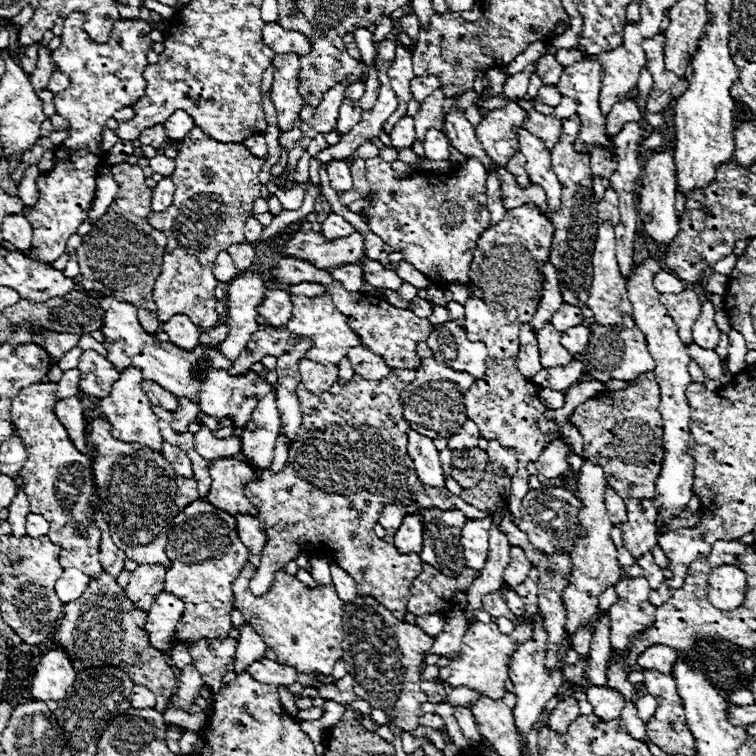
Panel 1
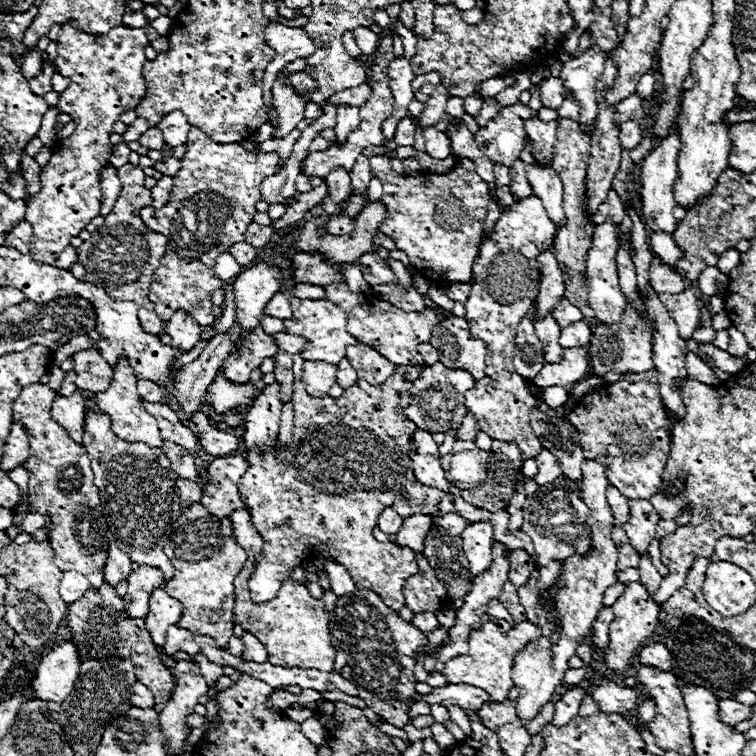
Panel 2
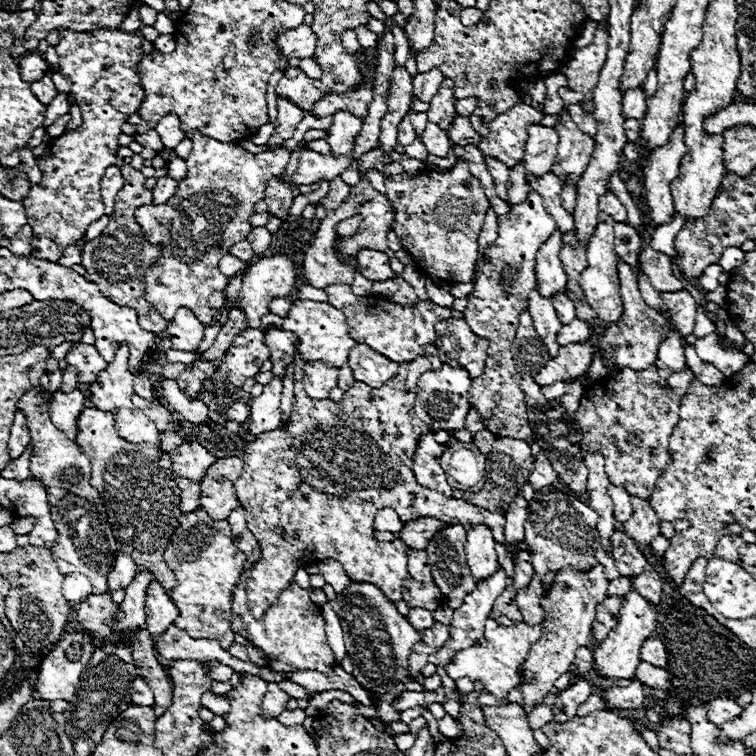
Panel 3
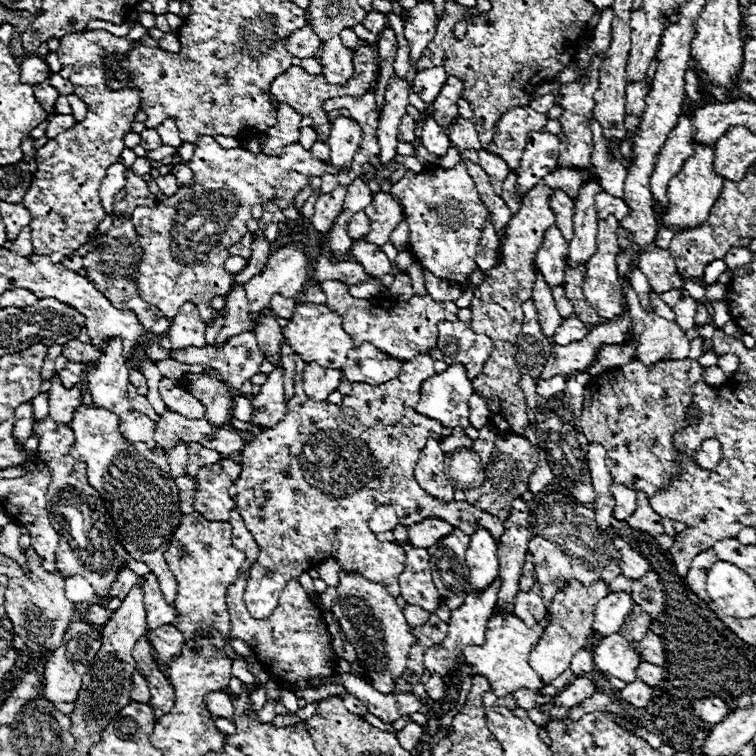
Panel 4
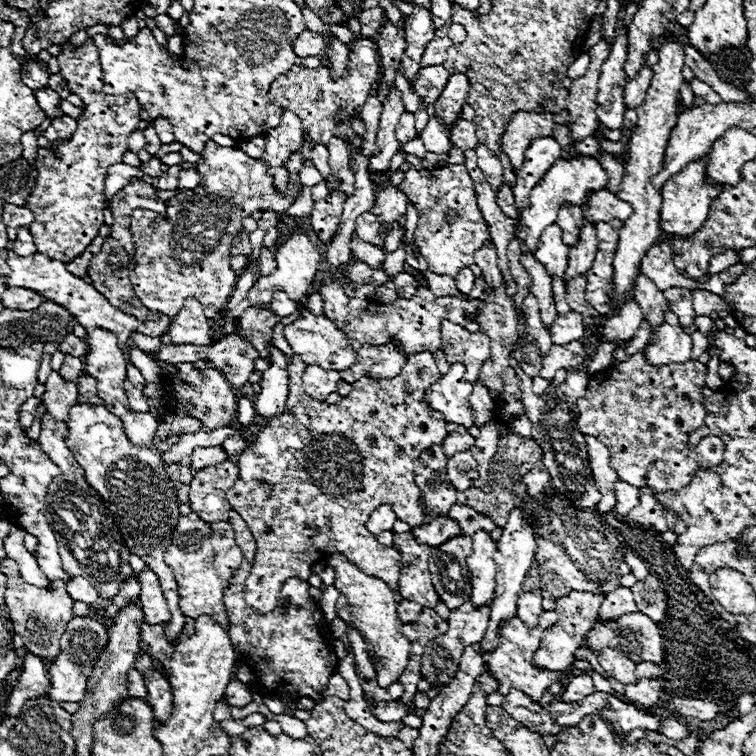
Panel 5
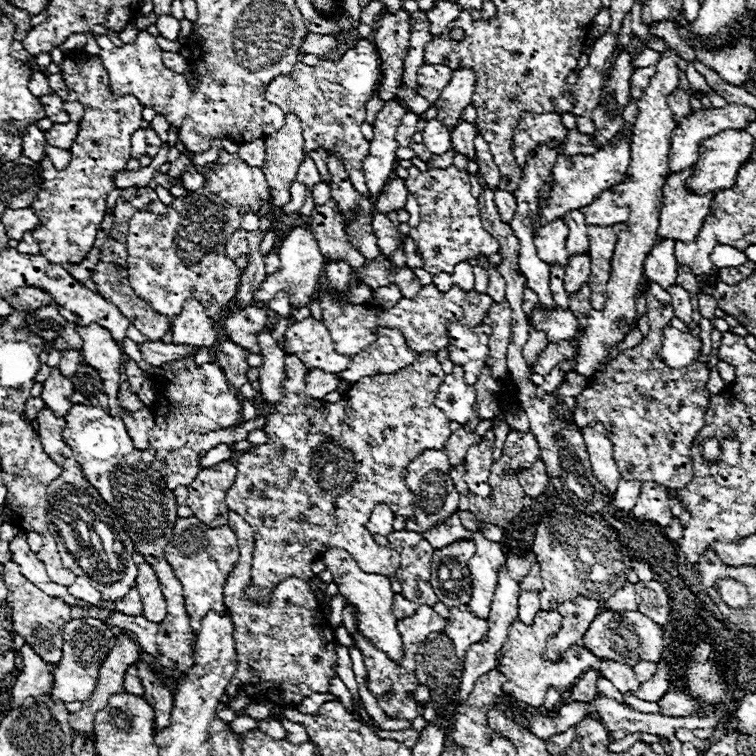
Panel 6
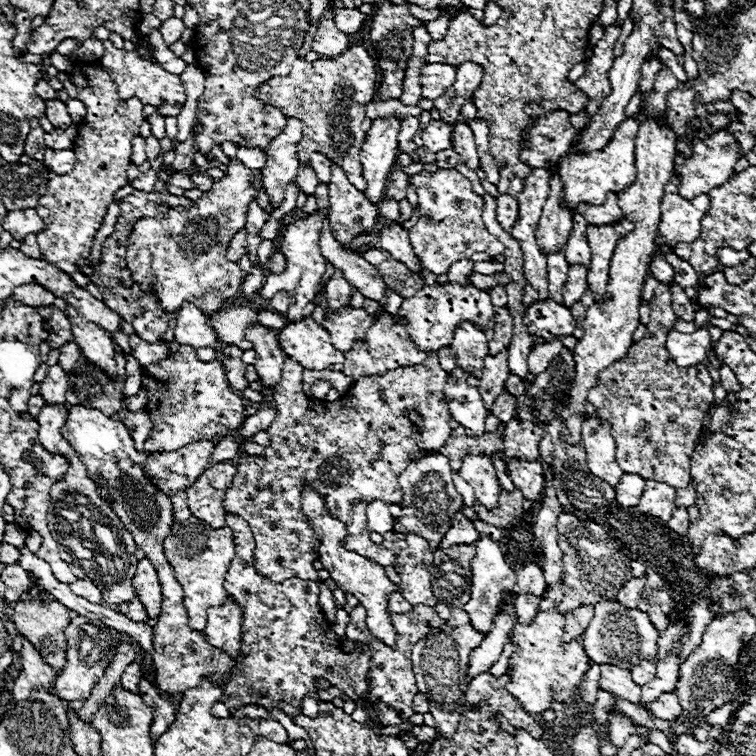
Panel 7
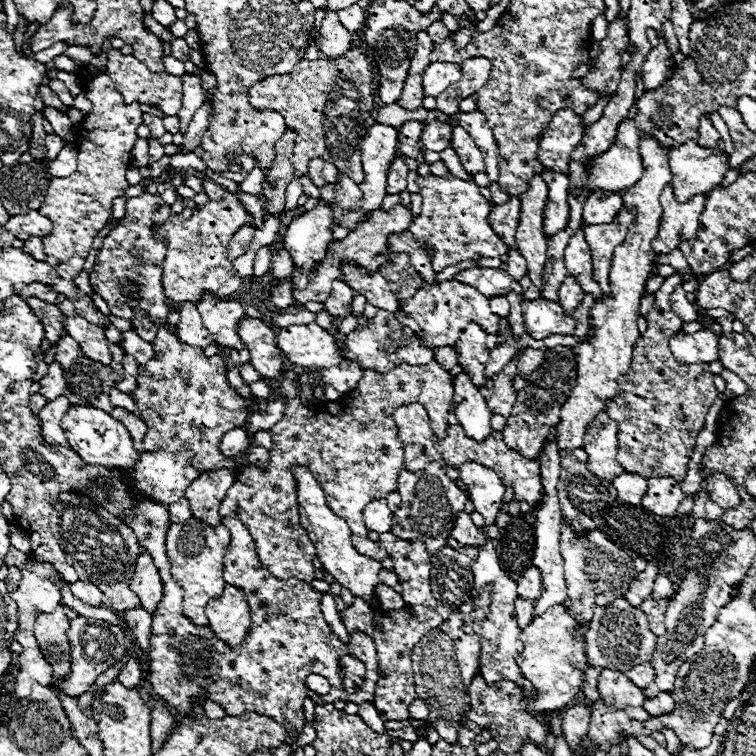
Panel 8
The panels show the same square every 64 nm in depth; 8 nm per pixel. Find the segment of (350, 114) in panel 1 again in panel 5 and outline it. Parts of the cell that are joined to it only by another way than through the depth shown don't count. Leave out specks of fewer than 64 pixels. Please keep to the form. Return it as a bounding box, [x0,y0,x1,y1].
[328,136,354,196]

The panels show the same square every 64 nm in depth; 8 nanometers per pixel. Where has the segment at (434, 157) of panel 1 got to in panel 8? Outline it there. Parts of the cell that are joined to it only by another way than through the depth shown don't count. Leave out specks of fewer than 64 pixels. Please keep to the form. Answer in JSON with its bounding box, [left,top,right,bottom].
[420,120,452,152]

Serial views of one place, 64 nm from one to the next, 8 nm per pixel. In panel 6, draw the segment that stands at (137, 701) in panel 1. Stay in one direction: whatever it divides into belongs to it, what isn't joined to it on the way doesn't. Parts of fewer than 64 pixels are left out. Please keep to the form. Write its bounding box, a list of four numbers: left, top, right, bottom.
[124,664,144,696]

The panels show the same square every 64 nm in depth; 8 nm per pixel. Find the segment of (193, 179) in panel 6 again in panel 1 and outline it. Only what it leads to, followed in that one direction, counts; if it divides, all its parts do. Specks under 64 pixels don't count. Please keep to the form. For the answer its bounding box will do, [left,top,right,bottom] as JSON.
[150,154,174,176]

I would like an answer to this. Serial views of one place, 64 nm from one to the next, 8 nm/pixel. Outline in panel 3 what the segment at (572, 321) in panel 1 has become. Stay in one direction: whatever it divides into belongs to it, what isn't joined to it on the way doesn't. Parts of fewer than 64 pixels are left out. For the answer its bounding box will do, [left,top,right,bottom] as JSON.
[554,294,576,324]

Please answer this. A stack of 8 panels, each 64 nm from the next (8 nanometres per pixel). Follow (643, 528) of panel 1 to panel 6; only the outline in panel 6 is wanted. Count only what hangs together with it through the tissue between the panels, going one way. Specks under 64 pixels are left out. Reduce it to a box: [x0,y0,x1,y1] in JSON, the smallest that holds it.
[632,482,672,528]

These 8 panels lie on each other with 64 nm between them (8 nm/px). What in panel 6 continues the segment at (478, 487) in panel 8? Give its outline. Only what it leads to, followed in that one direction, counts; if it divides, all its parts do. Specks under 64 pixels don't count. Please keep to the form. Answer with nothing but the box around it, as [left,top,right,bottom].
[466,430,496,496]

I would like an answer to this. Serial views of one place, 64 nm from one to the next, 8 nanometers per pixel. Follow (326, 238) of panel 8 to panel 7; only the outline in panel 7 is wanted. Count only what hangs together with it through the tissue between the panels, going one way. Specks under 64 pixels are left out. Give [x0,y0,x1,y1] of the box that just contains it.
[260,212,326,325]

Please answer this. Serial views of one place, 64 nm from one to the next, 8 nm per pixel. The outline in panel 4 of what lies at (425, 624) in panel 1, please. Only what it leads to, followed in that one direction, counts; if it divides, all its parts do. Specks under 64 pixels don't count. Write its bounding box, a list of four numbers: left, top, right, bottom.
[404,604,430,628]

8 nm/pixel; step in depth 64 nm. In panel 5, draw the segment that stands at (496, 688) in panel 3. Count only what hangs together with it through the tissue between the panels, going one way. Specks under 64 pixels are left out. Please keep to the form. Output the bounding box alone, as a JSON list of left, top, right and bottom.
[482,610,562,702]

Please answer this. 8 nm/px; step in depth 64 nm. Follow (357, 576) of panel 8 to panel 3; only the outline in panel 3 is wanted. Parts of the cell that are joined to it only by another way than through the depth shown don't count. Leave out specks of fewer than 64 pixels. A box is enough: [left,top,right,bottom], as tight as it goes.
[330,582,422,722]

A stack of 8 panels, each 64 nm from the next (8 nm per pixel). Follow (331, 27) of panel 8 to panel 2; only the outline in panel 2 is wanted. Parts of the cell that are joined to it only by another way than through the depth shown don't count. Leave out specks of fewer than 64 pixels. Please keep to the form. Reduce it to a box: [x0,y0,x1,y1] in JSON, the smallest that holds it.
[263,22,314,128]

